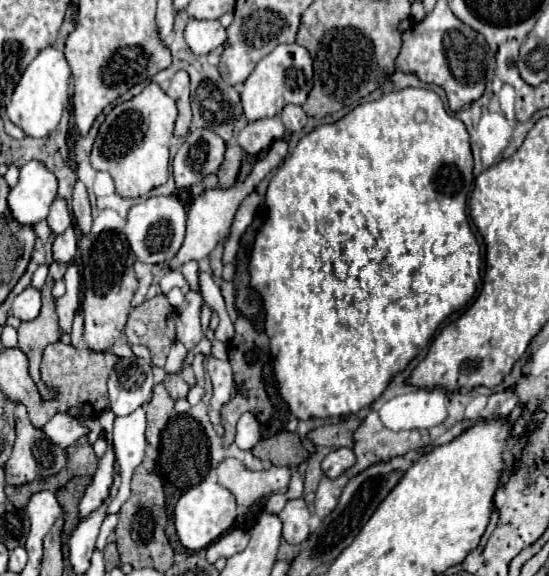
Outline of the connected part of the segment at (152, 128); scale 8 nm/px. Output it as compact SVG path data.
M155 82L147 84L145 90L131 98L129 102L123 102L123 108L131 108L131 112L139 112L139 120L143 120L143 132L139 132L139 140L123 152L123 156L115 156L115 160L107 160L107 156L91 156L91 166L95 170L105 170L113 176L115 188L119 196L123 198L137 198L149 194L153 188L167 182L167 166L169 166L169 140L173 138L173 126L177 120L177 106L175 100L171 100Z

